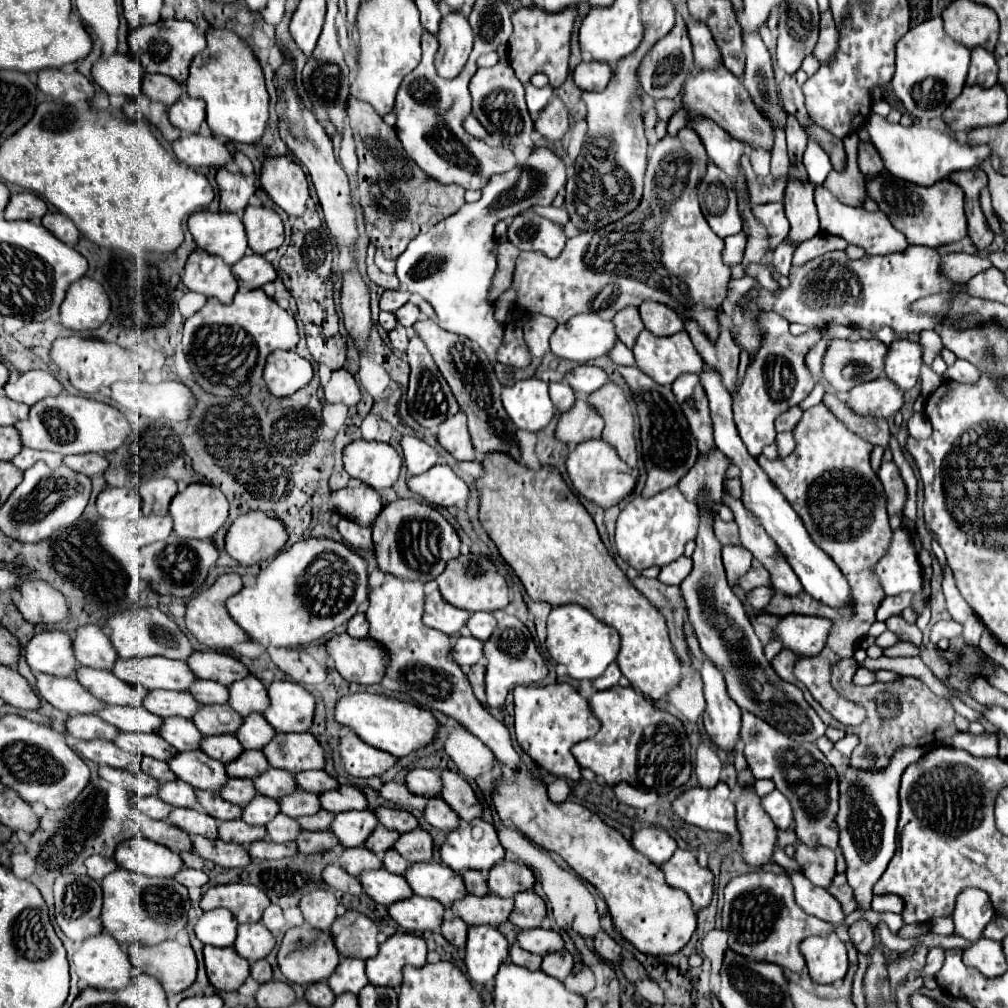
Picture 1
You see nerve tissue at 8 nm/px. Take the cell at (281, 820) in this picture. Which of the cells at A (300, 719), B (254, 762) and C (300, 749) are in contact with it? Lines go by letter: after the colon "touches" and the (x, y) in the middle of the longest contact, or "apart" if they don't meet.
A: apart
B: apart
C: apart

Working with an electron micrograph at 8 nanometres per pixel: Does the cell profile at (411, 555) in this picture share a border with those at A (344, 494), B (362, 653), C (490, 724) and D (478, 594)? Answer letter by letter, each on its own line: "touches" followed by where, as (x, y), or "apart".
A: touches (378, 514)
B: apart
C: touches (405, 578)
D: touches (446, 565)

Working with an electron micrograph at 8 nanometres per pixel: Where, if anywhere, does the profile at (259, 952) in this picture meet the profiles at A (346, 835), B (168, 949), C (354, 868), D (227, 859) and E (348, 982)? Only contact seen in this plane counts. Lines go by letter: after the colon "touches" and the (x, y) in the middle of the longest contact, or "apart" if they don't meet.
A: apart
B: apart
C: apart
D: apart
E: apart

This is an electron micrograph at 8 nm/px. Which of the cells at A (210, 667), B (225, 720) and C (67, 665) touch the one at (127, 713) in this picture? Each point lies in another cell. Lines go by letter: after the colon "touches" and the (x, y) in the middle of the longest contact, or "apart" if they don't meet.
A: apart
B: apart
C: apart

